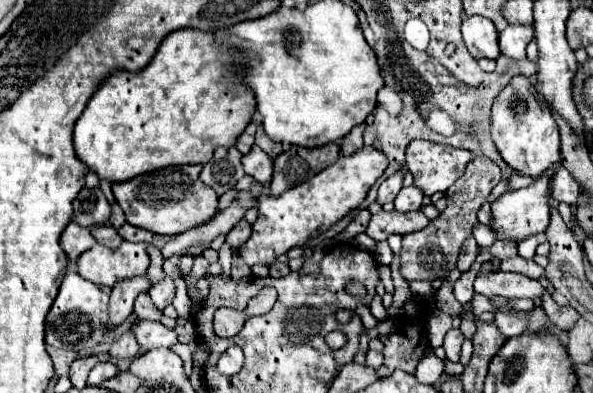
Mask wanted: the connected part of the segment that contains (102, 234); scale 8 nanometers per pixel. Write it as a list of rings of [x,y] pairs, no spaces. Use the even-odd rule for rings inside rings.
[[[105,225],[91,227],[91,235],[95,237],[97,243],[101,243],[101,245],[105,245],[105,247],[111,247],[111,249],[119,247],[119,243],[123,241],[113,227],[105,227]]]

